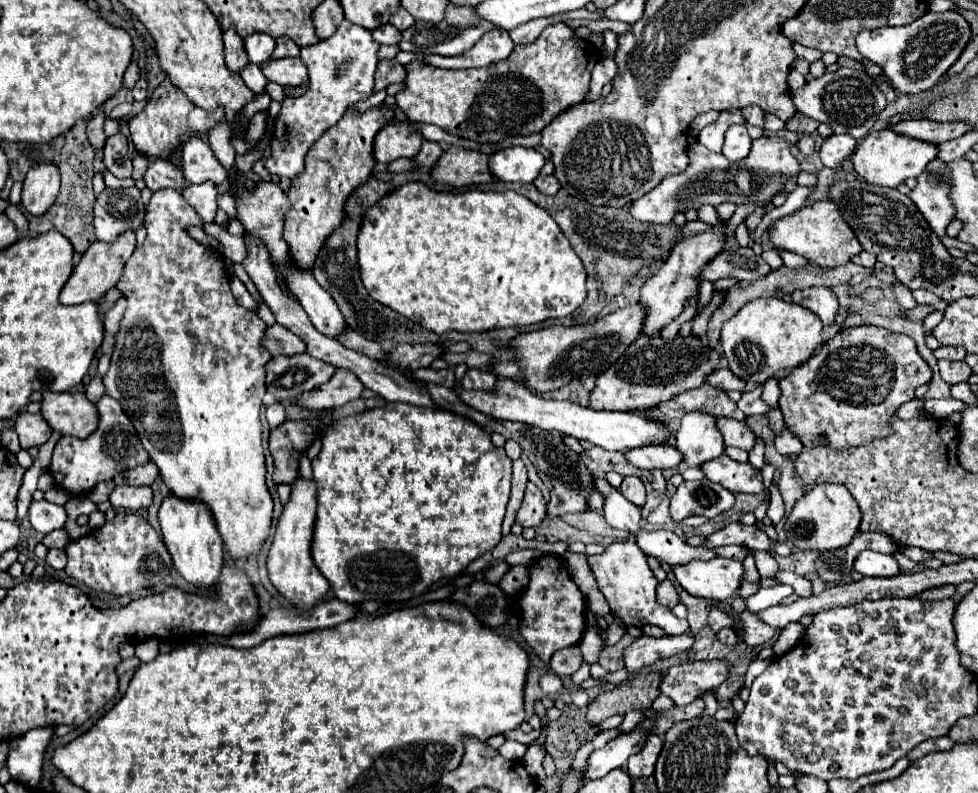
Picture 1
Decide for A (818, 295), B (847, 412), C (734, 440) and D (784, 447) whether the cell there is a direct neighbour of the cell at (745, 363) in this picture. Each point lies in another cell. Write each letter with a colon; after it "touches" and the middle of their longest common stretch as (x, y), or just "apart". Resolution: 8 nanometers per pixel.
A: touches (809, 310)
B: touches (806, 360)
C: apart
D: apart

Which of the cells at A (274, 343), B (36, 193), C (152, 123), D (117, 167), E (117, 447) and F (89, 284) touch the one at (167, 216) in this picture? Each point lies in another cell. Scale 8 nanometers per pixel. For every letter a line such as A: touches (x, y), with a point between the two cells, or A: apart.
A: touches (263, 345)
B: apart
C: apart
D: apart
E: touches (131, 423)
F: touches (125, 265)

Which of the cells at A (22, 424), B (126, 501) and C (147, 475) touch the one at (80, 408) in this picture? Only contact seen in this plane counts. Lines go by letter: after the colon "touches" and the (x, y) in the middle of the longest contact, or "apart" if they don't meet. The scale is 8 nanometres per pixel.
A: touches (46, 421)
B: apart
C: apart

